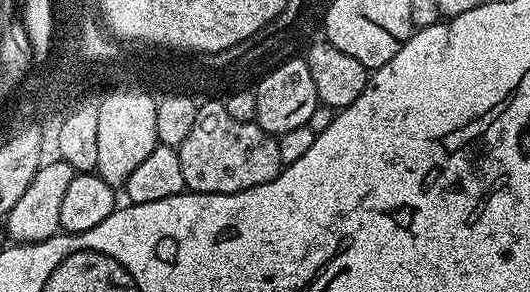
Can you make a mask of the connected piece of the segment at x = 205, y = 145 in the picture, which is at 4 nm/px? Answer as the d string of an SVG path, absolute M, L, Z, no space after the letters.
M209 101L198 106L195 126L177 152L185 186L198 195L234 195L246 191L272 181L283 166L274 136L265 132L256 121L235 121L225 105L216 107Z

